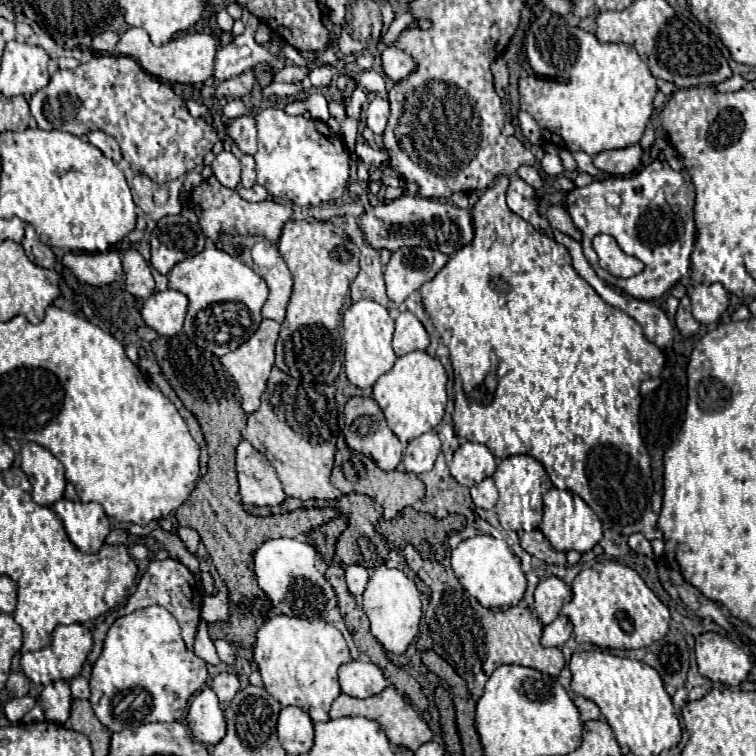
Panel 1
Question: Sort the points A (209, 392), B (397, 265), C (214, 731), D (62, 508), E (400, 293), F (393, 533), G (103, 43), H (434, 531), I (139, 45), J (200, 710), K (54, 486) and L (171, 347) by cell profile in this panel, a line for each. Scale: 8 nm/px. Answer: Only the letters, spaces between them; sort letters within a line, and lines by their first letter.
A L
B E
C J
D
F H
G
I
K

